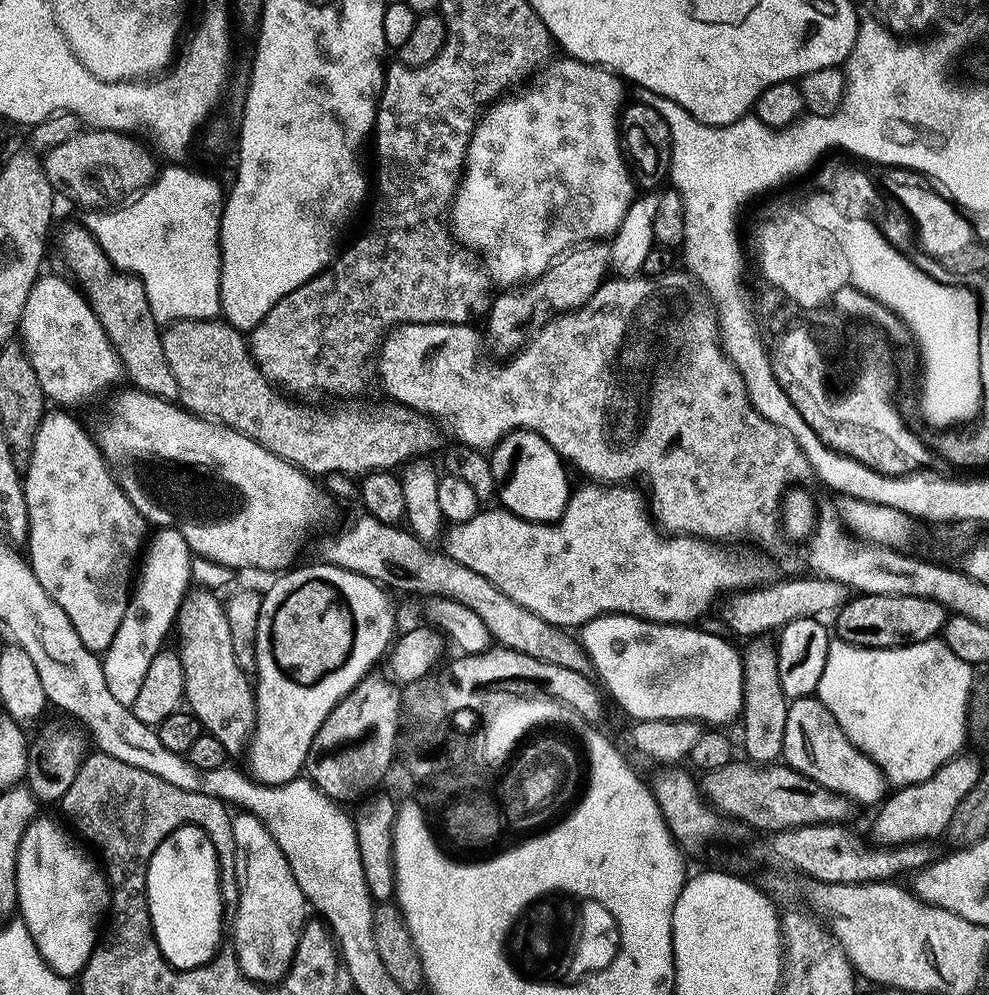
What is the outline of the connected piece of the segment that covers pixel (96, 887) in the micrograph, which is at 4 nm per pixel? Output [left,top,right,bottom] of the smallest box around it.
[16,818,110,978]

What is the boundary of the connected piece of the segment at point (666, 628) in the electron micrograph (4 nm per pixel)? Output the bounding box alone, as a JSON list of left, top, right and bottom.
[578,615,744,726]

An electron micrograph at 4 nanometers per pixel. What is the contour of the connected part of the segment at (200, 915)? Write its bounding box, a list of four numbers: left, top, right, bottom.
[146,824,226,970]

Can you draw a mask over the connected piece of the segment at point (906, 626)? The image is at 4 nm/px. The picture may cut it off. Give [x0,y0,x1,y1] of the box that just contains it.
[834,594,949,648]

